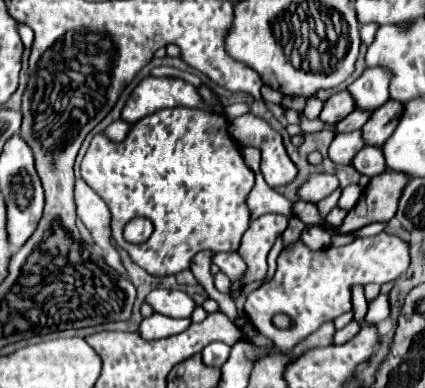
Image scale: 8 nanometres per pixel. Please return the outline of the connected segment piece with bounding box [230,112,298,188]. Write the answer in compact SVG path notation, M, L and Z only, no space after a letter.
M242 114L230 120L230 134L242 146L254 146L262 152L262 174L268 186L286 186L298 178L298 168L290 160L282 136L270 124L254 114Z

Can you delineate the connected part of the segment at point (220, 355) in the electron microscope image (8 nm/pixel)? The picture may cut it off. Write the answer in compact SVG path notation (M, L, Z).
M212 342L212 344L208 344L208 346L204 348L204 352L202 352L202 362L204 362L206 366L216 366L216 368L220 368L220 366L228 360L228 356L230 356L230 348L228 348L226 344Z

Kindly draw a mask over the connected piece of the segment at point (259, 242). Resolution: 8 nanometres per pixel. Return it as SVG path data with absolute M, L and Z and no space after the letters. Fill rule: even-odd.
M264 214L250 222L250 228L244 232L238 254L246 262L246 272L242 284L260 282L266 276L268 264L266 256L274 246L276 238L288 228L288 218L284 214Z

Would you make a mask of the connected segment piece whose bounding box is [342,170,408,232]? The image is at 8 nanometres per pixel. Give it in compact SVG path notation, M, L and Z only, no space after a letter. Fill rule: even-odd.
M390 170L374 176L344 218L342 232L352 232L372 222L388 222L396 214L400 190L406 182L408 178L404 178L404 174L392 174Z

